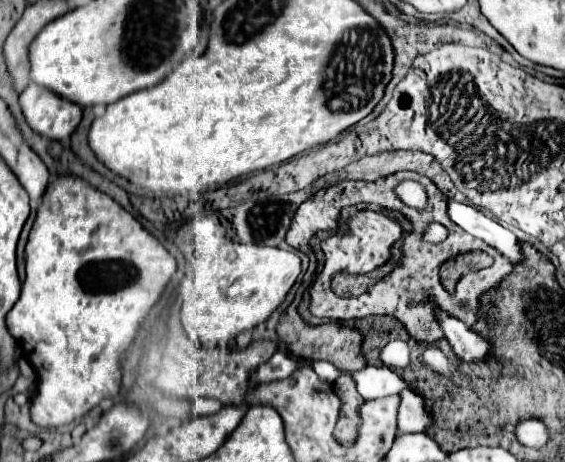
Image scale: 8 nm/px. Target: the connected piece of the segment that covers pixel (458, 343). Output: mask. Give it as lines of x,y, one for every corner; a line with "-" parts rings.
434,309
434,315
438,319
440,329
444,331
444,337
450,341
454,355
460,361
472,363
472,361
486,361
490,351
494,349
494,345
480,337
478,333
474,333
472,329
468,329
460,319
448,315
442,309

